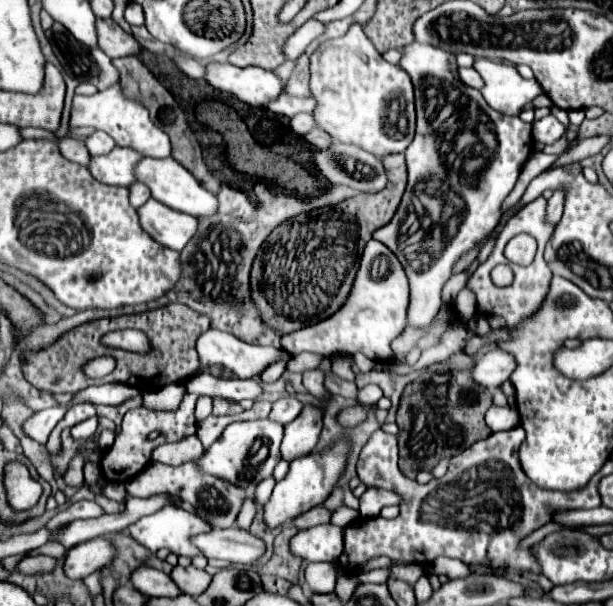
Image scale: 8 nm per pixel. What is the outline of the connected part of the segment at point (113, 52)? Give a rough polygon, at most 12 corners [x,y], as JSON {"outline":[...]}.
{"outline":[[96,18],[98,48],[110,58],[140,44],[112,18]]}

